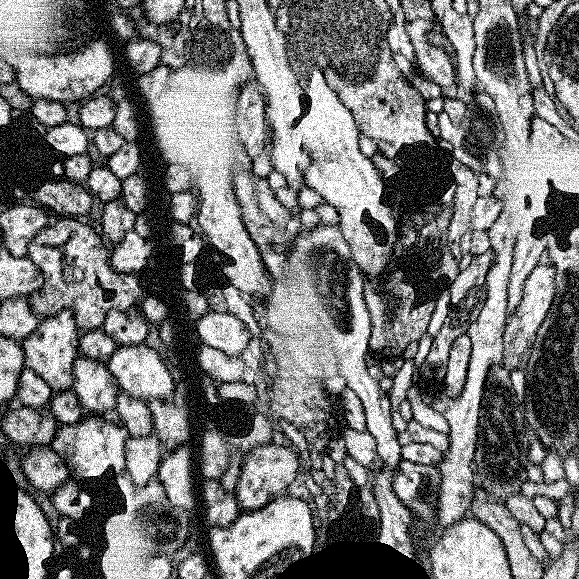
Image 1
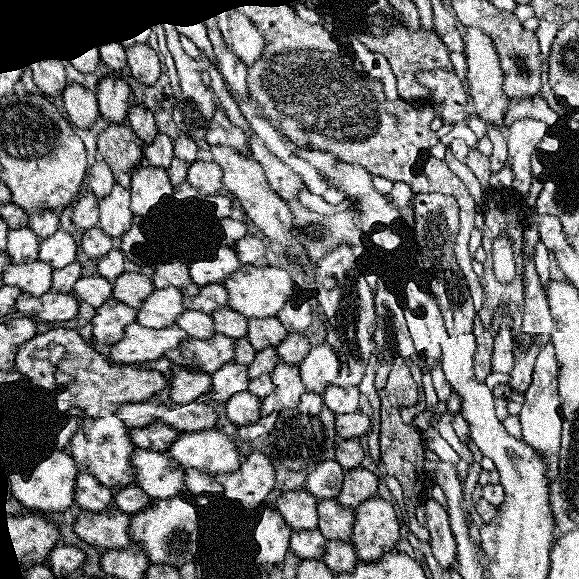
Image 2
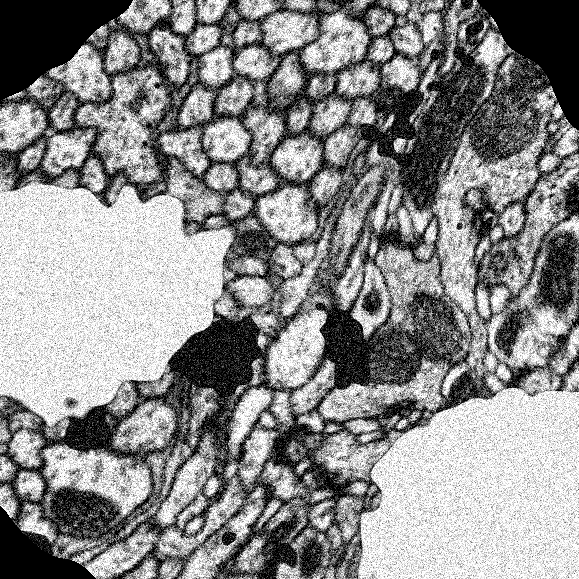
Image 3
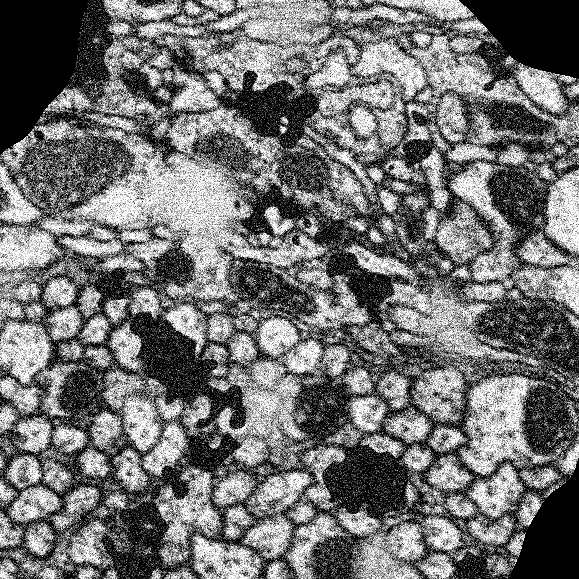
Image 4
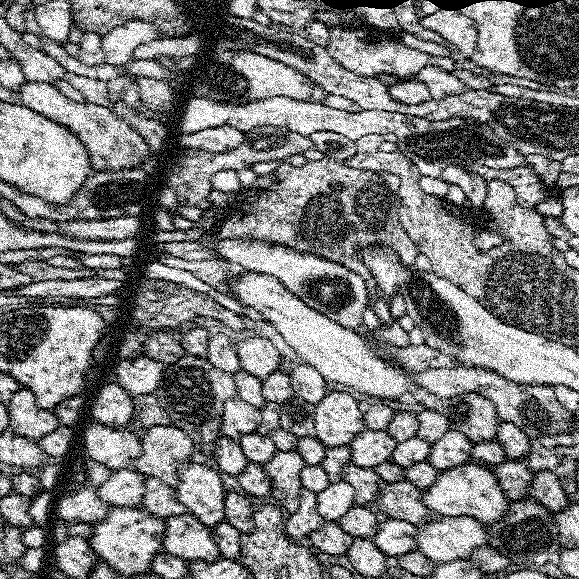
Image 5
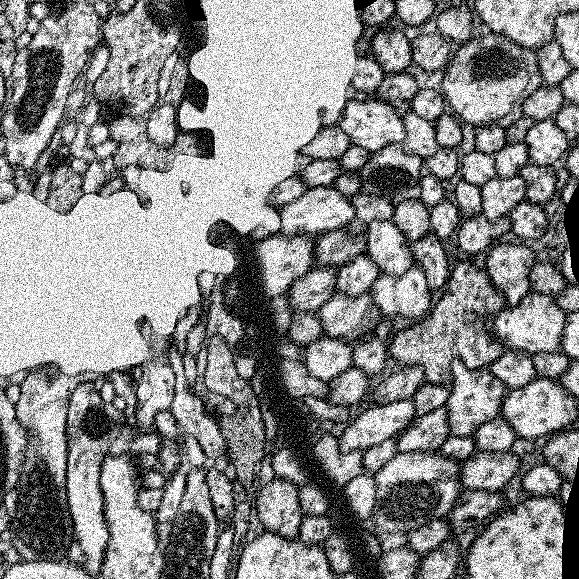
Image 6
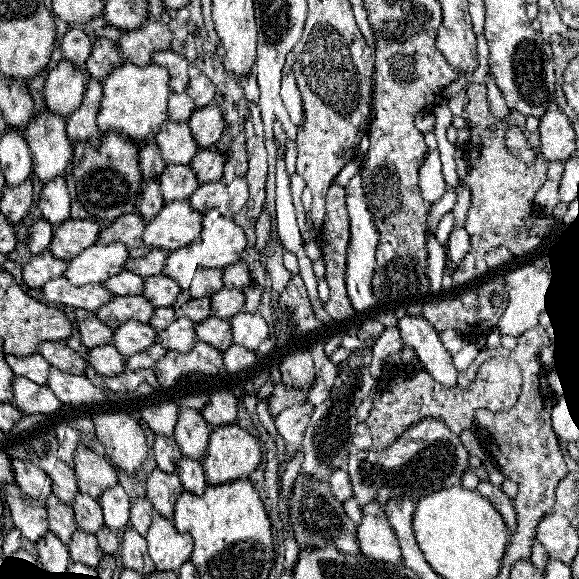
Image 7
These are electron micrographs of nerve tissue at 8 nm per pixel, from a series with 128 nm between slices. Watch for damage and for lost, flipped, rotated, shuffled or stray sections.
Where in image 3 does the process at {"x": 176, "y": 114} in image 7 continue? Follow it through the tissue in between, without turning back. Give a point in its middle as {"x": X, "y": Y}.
{"x": 382, "y": 50}

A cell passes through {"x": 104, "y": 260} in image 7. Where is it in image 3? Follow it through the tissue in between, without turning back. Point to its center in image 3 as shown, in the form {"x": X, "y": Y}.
{"x": 227, "y": 140}

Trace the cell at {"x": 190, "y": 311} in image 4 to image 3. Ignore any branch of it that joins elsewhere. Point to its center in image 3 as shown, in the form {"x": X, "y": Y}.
{"x": 290, "y": 216}

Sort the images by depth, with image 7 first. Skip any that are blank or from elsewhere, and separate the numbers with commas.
7, 4, 6, 2, 1, 5, 3

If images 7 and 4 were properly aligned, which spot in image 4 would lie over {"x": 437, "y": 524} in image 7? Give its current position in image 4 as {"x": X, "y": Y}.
{"x": 572, "y": 219}

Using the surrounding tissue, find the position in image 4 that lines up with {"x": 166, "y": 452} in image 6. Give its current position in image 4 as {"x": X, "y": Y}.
{"x": 424, "y": 271}

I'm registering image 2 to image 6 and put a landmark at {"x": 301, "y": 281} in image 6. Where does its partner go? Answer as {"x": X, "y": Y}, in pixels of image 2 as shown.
{"x": 243, "y": 310}

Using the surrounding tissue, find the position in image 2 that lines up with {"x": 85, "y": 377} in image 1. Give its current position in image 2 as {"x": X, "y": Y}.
{"x": 138, "y": 468}

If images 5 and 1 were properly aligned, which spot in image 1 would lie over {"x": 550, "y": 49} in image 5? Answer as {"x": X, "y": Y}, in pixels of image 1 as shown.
{"x": 577, "y": 59}

